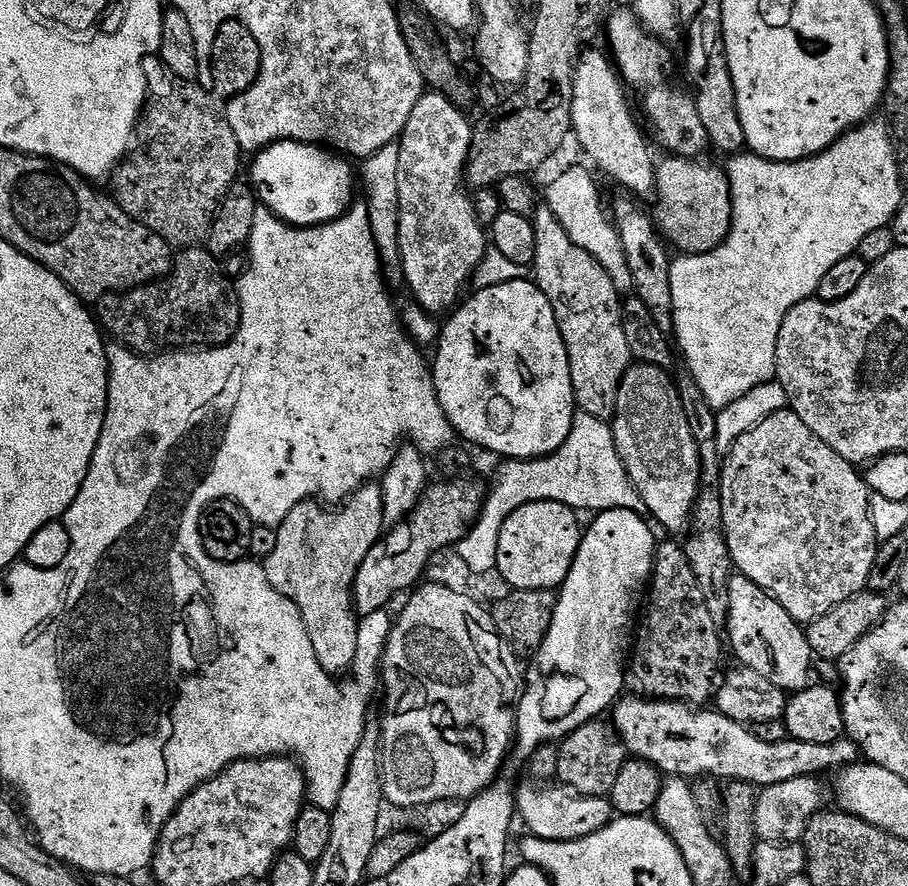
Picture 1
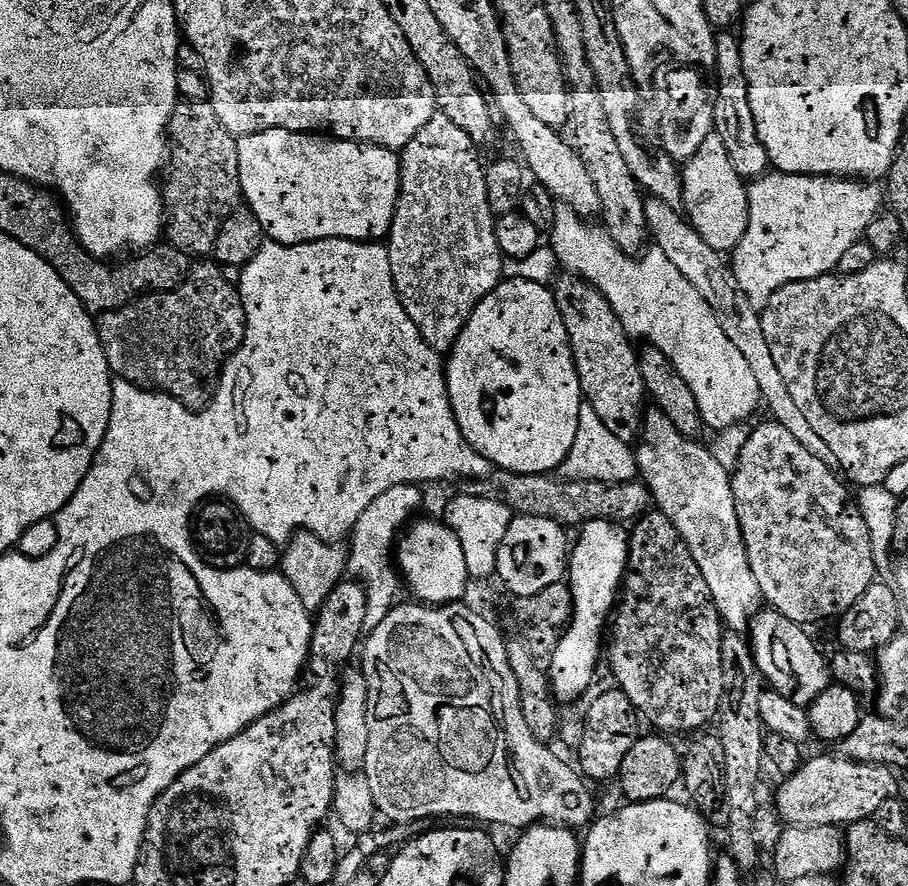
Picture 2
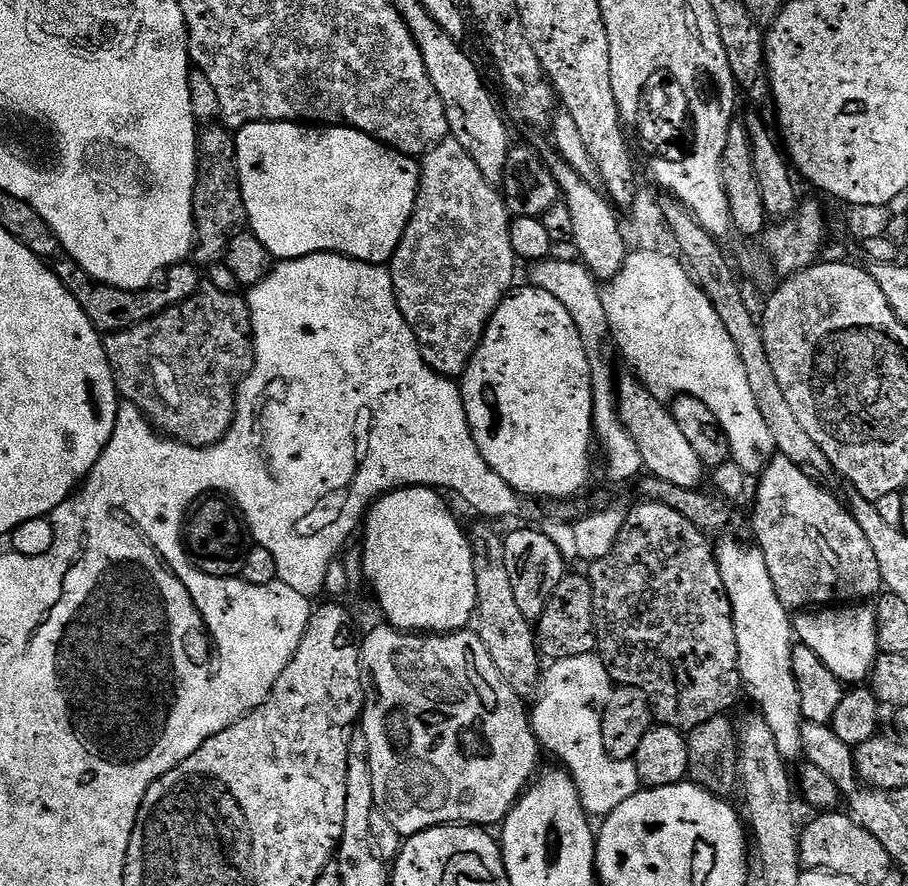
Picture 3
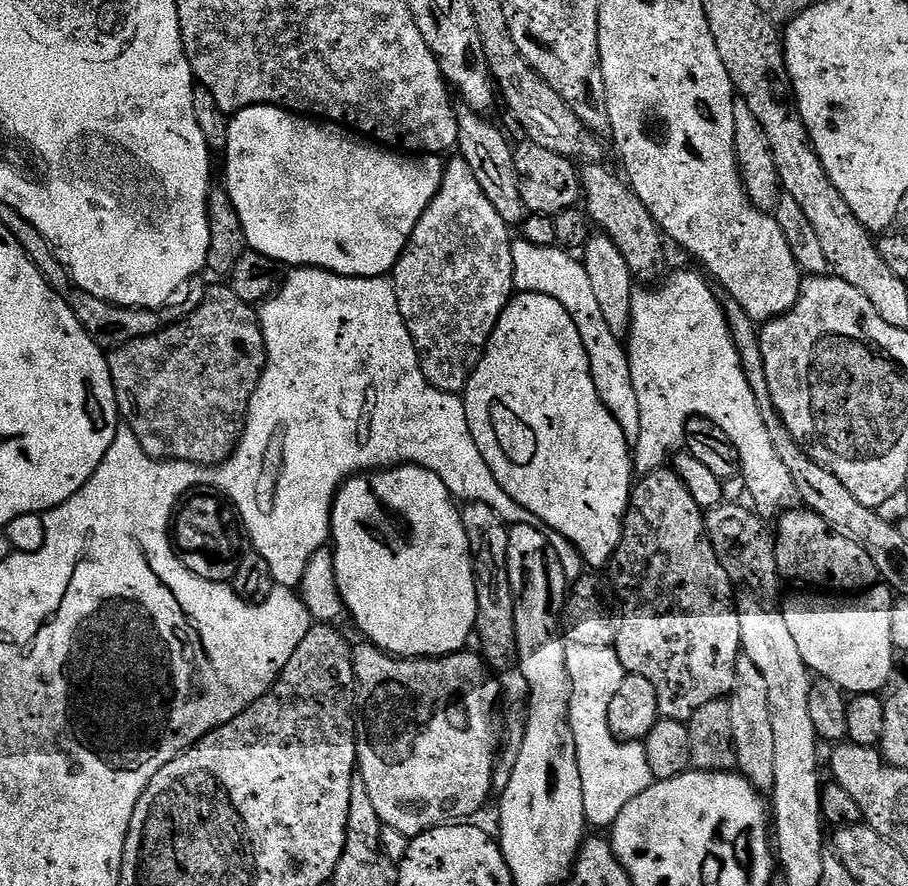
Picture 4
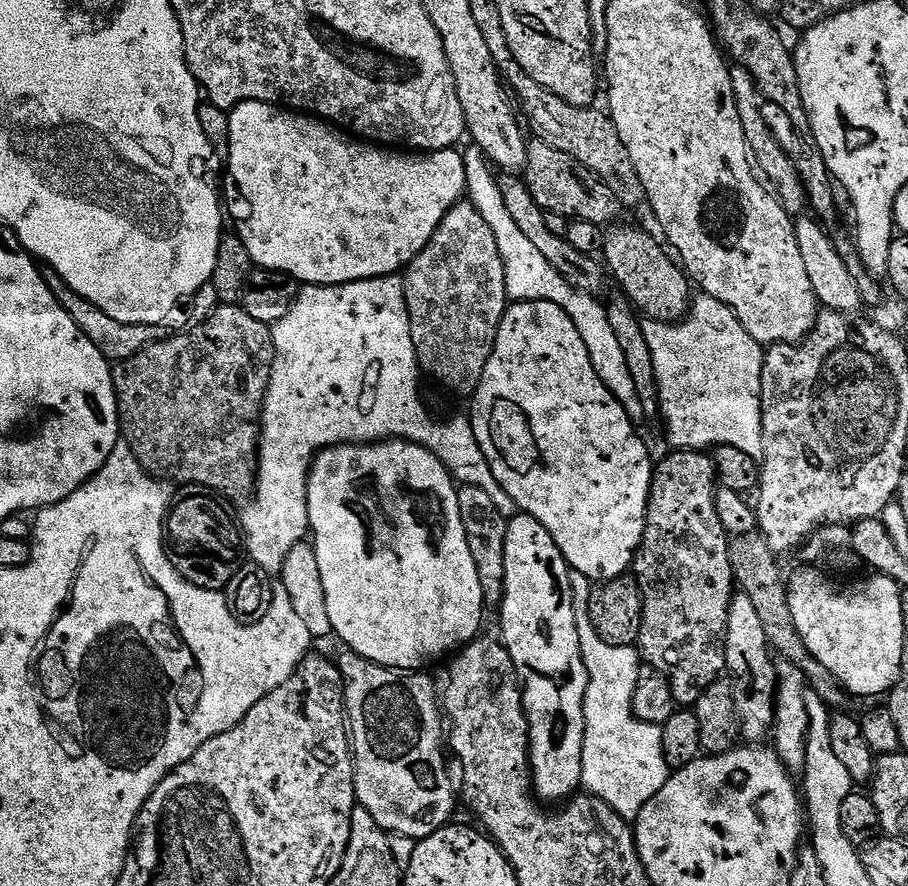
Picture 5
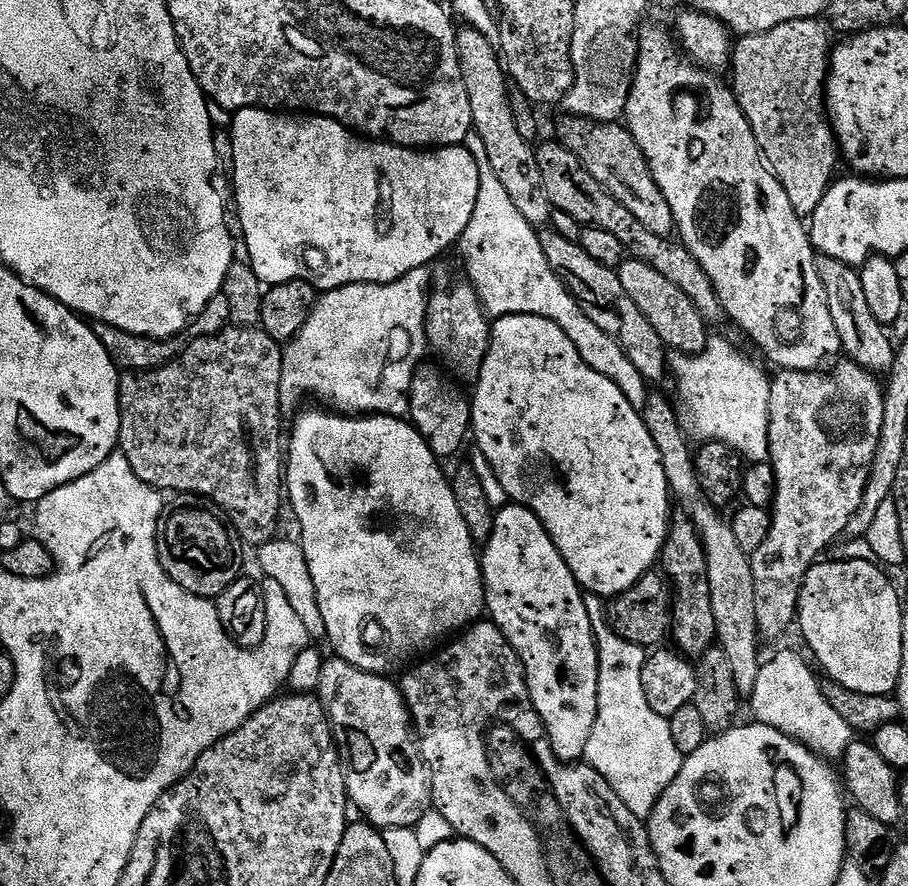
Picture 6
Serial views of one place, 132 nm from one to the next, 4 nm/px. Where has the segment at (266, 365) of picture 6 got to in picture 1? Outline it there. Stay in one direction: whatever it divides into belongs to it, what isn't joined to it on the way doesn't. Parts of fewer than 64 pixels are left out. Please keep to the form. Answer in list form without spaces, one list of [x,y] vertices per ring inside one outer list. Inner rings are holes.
[[[204,246],[185,248],[175,257],[172,271],[162,280],[154,280],[141,288],[129,288],[126,292],[111,292],[95,301],[94,315],[103,331],[117,344],[123,344],[131,352],[159,354],[165,350],[203,350],[229,344],[240,329],[240,297],[237,289],[228,281],[219,259]]]

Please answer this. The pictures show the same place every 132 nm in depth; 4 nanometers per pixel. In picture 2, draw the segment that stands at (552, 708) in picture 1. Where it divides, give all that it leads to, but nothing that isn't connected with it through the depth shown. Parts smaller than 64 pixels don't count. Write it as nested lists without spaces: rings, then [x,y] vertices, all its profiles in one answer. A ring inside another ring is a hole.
[[[609,520],[590,521],[579,529],[580,537],[575,537],[570,548],[570,559],[566,573],[566,583],[572,589],[572,611],[568,621],[568,629],[556,648],[556,653],[550,657],[550,679],[552,695],[557,701],[576,700],[592,684],[596,676],[596,663],[602,660],[602,645],[606,640],[606,629],[610,624],[610,617],[618,603],[622,591],[624,575],[628,572],[628,541],[629,533],[619,523]]]

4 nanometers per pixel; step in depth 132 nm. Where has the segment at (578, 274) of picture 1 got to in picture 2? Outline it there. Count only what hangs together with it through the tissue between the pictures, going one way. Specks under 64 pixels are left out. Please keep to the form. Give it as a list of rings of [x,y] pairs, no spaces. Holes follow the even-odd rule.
[[[564,274],[557,284],[554,284],[554,295],[556,297],[556,305],[558,310],[562,314],[562,322],[566,326],[566,334],[568,335],[568,341],[572,347],[572,357],[576,363],[576,369],[578,370],[578,382],[580,383],[581,397],[586,401],[587,407],[594,410],[594,414],[598,414],[598,418],[602,418],[602,422],[606,422],[606,430],[610,430],[610,434],[614,434],[614,438],[622,438],[622,442],[626,442],[631,445],[633,441],[639,437],[642,427],[641,416],[646,408],[646,393],[644,390],[644,383],[642,382],[642,370],[640,369],[640,358],[637,349],[632,349],[634,345],[633,337],[629,336],[628,331],[622,326],[622,322],[618,322],[618,314],[614,314],[614,310],[610,306],[610,302],[606,302],[606,298],[602,293],[595,288],[594,285],[588,284],[585,280],[580,279],[575,274]]]

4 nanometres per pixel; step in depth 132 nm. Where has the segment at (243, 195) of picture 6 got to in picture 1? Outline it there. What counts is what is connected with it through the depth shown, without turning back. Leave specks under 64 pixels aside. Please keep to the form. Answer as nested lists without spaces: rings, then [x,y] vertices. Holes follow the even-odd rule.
[[[281,140],[255,153],[251,183],[259,203],[293,228],[329,224],[349,211],[352,200],[352,168],[343,155],[314,144]]]

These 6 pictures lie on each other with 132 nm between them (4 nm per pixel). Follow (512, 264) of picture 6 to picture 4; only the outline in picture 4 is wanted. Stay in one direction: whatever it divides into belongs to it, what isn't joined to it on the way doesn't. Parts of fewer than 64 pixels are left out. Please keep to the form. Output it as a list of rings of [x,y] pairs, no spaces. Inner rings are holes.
[[[523,238],[513,239],[512,253],[514,254],[513,285],[520,292],[546,294],[546,298],[554,298],[554,302],[562,302],[562,306],[566,306],[566,310],[578,326],[578,334],[582,334],[582,346],[586,346],[586,354],[590,358],[590,370],[594,386],[598,390],[598,398],[602,398],[606,410],[614,416],[618,426],[622,428],[622,434],[629,442],[635,442],[640,436],[640,415],[638,398],[634,395],[634,382],[630,382],[628,349],[622,343],[621,337],[614,335],[606,323],[583,263],[573,253],[559,246],[554,248],[534,246]]]

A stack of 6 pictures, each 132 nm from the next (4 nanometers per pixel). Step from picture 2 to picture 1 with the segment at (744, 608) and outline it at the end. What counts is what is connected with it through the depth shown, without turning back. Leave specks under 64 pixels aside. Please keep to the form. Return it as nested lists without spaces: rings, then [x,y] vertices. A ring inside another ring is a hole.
[[[633,363],[622,378],[622,386],[618,386],[618,406],[610,423],[618,458],[622,458],[630,482],[638,490],[647,515],[657,525],[660,523],[662,527],[669,528],[672,532],[680,532],[683,528],[685,531],[689,527],[692,507],[696,505],[696,498],[702,491],[700,455],[694,442],[694,434],[690,434],[690,422],[686,422],[686,410],[682,410],[682,398],[677,381],[671,380],[668,375],[669,369]]]

